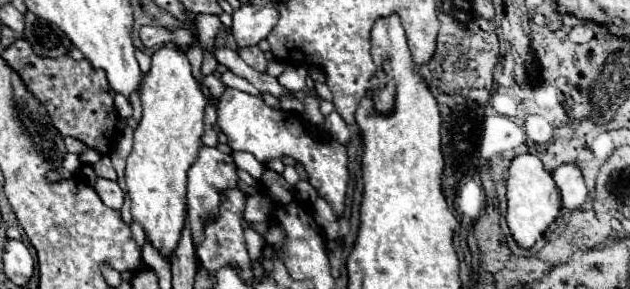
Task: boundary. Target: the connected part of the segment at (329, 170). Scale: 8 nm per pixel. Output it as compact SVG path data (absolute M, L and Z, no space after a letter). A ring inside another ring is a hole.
M229 87L225 89L223 97L217 103L217 125L227 135L229 147L233 151L247 151L255 155L257 161L261 163L279 157L297 159L299 162L296 162L295 168L300 177L302 179L308 177L311 185L317 189L319 197L323 197L331 205L337 217L343 215L347 183L349 183L348 156L344 145L339 146L338 142L329 138L319 139L319 136L309 133L307 129L309 125L305 125L301 117L275 111L267 107L263 99Z

